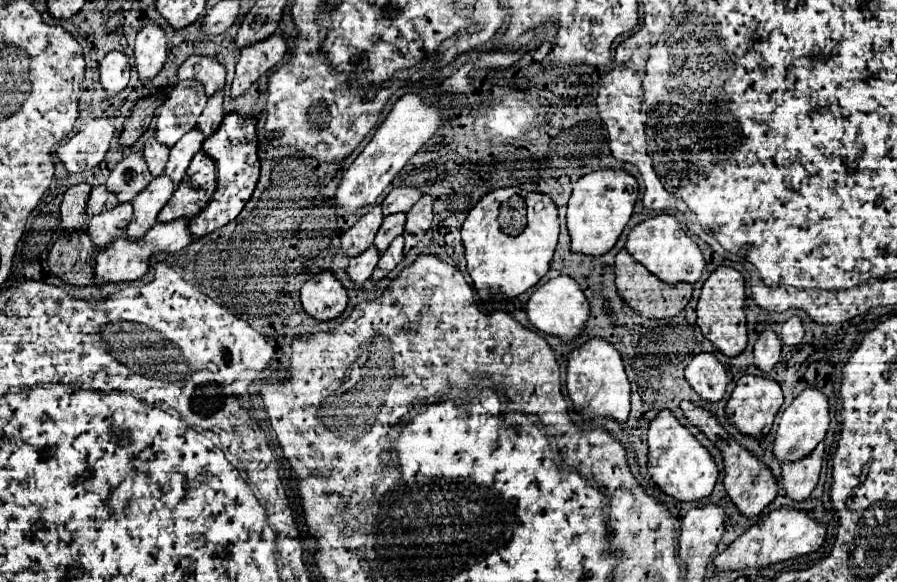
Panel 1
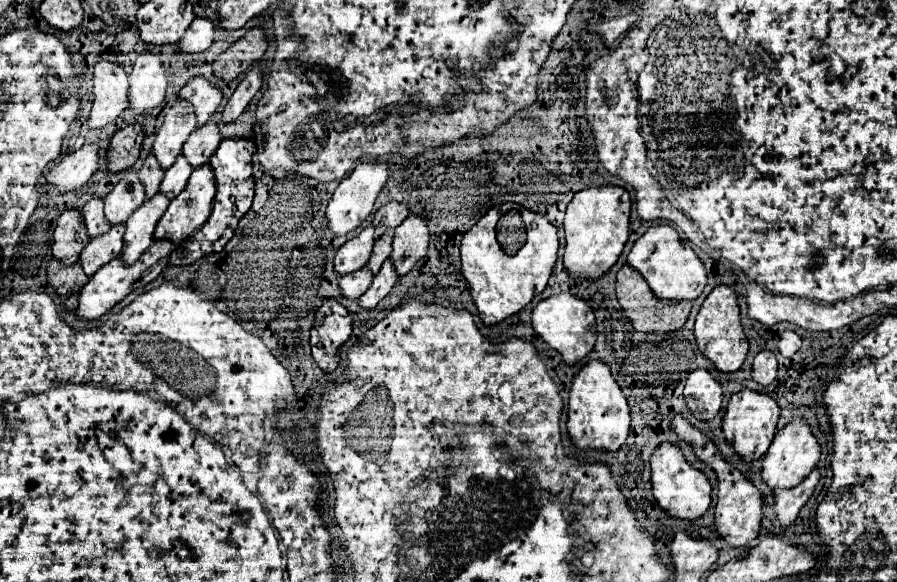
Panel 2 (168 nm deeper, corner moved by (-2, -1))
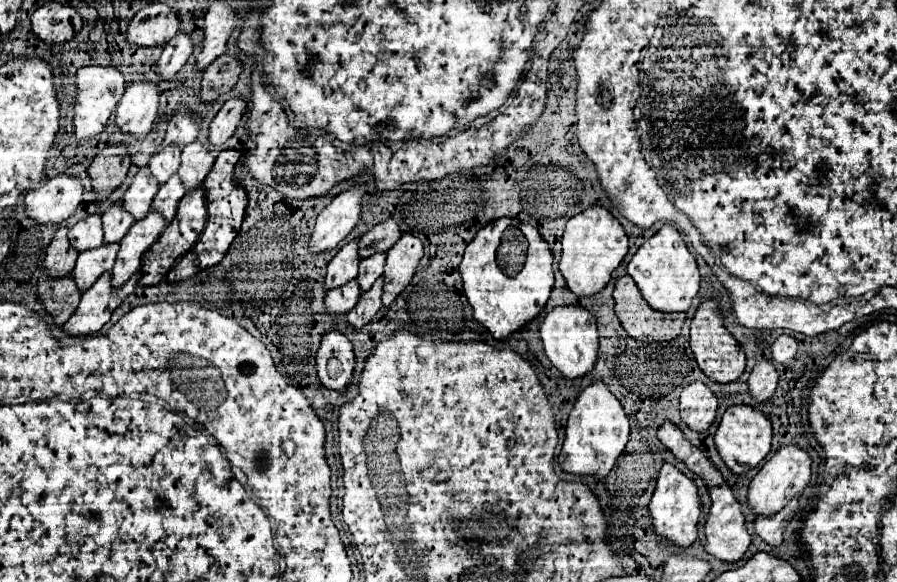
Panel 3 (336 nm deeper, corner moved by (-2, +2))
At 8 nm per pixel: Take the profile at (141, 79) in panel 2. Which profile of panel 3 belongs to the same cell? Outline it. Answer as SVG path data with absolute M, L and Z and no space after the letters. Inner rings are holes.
M136 81L126 91L116 109L116 125L120 131L134 135L136 139L146 137L158 117L160 91L152 81Z

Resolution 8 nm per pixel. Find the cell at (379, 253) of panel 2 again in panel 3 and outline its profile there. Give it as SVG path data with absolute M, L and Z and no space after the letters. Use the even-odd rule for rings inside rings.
M376 253L360 261L360 271L356 277L360 291L368 291L374 285L374 281L384 273L384 261L386 261L386 253Z

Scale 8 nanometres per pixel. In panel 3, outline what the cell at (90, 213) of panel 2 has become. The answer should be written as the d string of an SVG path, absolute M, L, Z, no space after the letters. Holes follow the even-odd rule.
M88 215L86 219L78 221L68 231L68 239L70 239L70 245L78 253L100 247L102 245L102 223L100 223L100 215Z

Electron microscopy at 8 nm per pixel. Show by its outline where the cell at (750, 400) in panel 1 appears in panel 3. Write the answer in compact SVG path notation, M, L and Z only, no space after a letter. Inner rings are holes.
M748 405L730 407L722 415L722 421L714 435L718 455L734 475L742 475L742 473L754 469L770 453L770 441L772 441L770 421L760 411L756 411L754 407L748 407Z

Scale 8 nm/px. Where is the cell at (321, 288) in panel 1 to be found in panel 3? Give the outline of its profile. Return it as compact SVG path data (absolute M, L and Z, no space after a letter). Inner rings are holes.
M330 331L322 337L316 369L318 379L324 387L338 393L344 393L348 389L354 373L354 353L352 343L340 331Z

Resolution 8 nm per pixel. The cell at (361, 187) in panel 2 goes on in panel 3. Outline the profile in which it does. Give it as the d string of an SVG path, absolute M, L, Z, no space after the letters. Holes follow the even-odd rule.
M352 187L332 199L332 203L318 215L310 235L312 255L336 249L338 243L354 229L360 219L360 201L366 187Z

